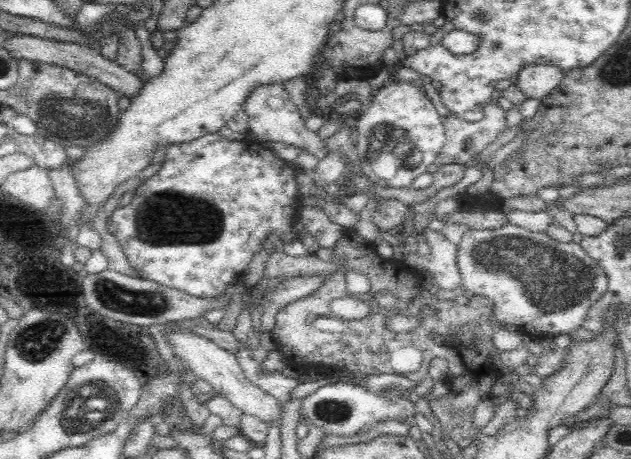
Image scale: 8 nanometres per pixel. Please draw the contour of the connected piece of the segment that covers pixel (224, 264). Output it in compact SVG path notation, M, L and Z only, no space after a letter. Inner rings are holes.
M219 132L208 133L200 138L177 145L170 145L164 151L164 159L160 170L134 190L135 195L129 204L112 210L112 214L108 216L106 226L108 232L114 235L114 238L120 243L123 251L128 257L129 264L138 272L143 280L152 280L157 284L169 286L186 292L191 296L198 298L218 297L229 285L235 284L238 280L243 280L244 272L248 264L252 261L252 256L260 251L260 242L264 240L264 236L268 234L276 234L283 242L292 240L293 233L290 232L290 226L293 221L299 218L296 213L297 201L301 198L298 195L298 186L296 185L296 170L285 160L276 156L276 153L264 146L262 142L250 140L229 140Z

